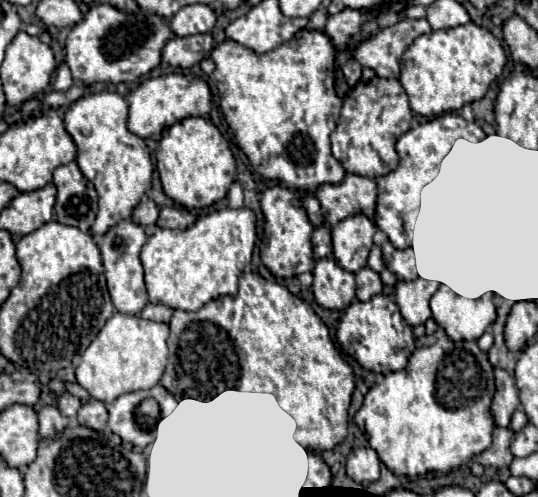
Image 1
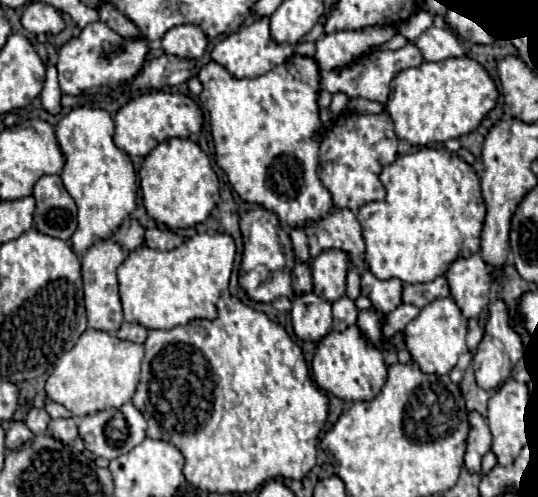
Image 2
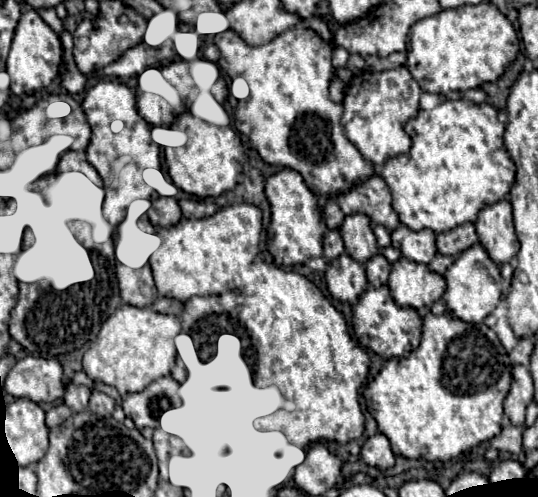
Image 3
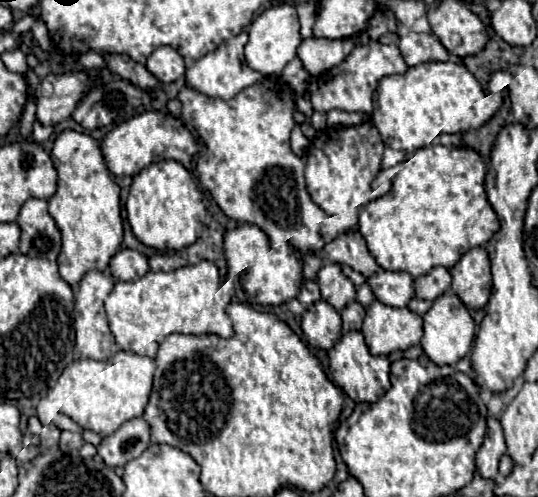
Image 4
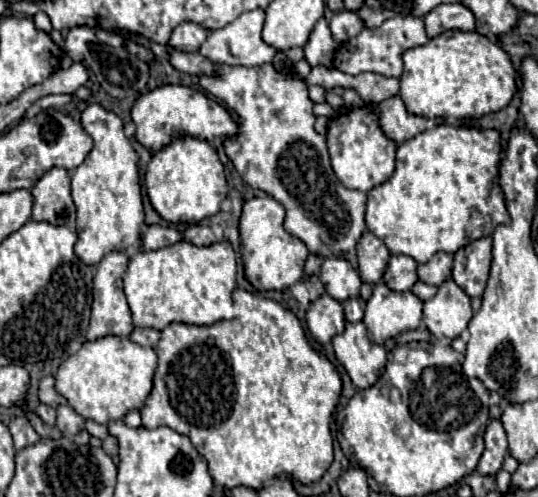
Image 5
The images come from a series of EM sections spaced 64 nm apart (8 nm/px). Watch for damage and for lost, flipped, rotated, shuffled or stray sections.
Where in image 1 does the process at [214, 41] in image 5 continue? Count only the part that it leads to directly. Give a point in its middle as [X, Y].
[265, 28]

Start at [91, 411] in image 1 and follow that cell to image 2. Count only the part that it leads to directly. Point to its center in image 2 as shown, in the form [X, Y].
[65, 430]

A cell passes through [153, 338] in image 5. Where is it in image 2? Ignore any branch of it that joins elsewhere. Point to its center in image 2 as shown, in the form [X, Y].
[133, 332]

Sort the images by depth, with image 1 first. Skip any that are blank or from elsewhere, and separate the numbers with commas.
1, 2, 3, 4, 5

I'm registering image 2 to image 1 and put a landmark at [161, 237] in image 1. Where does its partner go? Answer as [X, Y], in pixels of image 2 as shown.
[141, 253]

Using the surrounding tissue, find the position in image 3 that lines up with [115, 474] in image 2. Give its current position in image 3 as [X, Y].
[160, 444]

